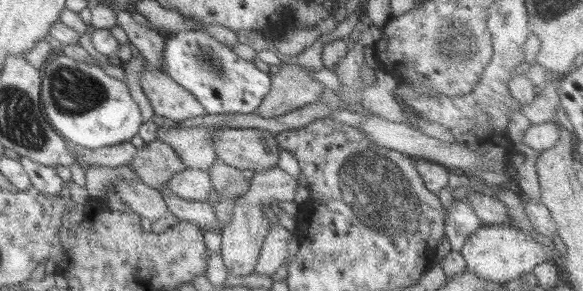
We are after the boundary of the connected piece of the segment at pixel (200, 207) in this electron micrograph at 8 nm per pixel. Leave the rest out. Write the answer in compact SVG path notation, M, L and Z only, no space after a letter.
M167 183L158 187L157 190L164 195L164 200L170 212L177 216L181 222L188 221L197 224L203 234L210 230L220 232L215 208L209 203L181 199L168 189Z

